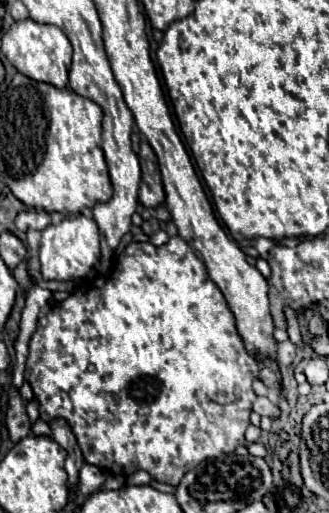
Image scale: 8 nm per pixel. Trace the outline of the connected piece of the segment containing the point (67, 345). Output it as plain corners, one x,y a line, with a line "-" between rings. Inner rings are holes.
174,235
168,243
156,247
152,243
138,243
132,241
126,249
118,255
116,267
110,275
102,275
82,283
66,301
52,305
48,315
38,319
38,329
32,335
32,351
26,361
26,381
34,389
34,399
40,403
40,417
50,423
56,417
64,417
82,449
82,455
88,463
100,467
112,475
132,475
134,471
148,471
156,481
178,485
182,475
186,475
192,467
202,463
210,457
220,457
232,453
238,445
244,443
244,431
250,425
250,411
252,401
256,399
252,391
252,381
258,377
260,365
258,361
244,349
244,343
236,331
234,315
226,305
224,295
220,293
218,285
208,277
206,265
198,259
198,255
188,247
188,243

